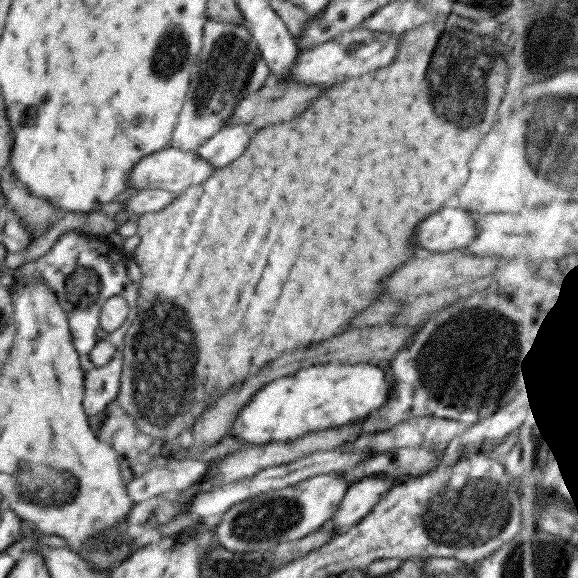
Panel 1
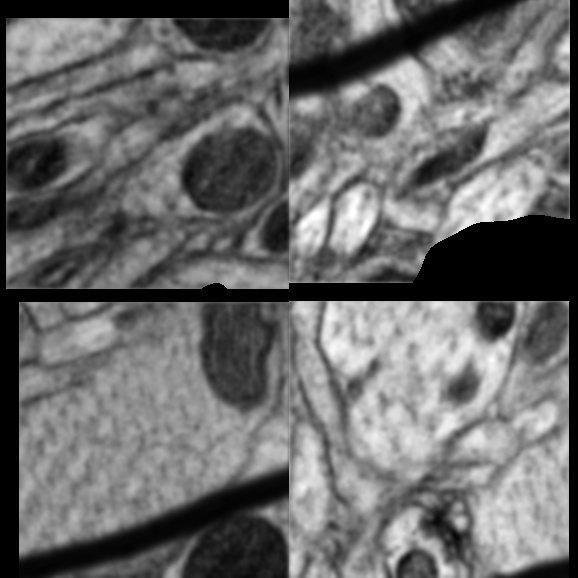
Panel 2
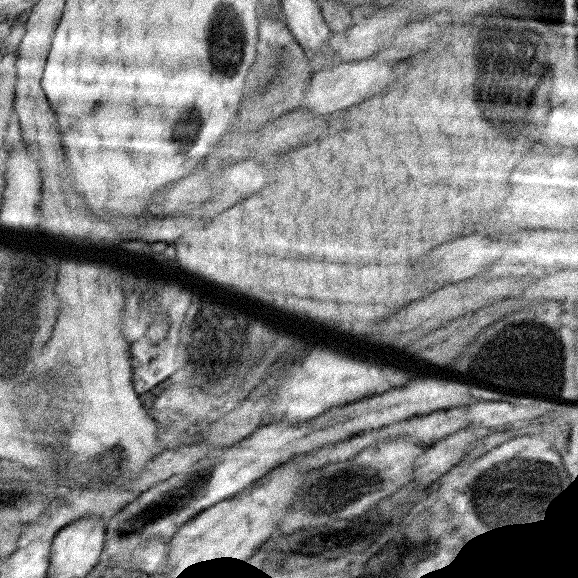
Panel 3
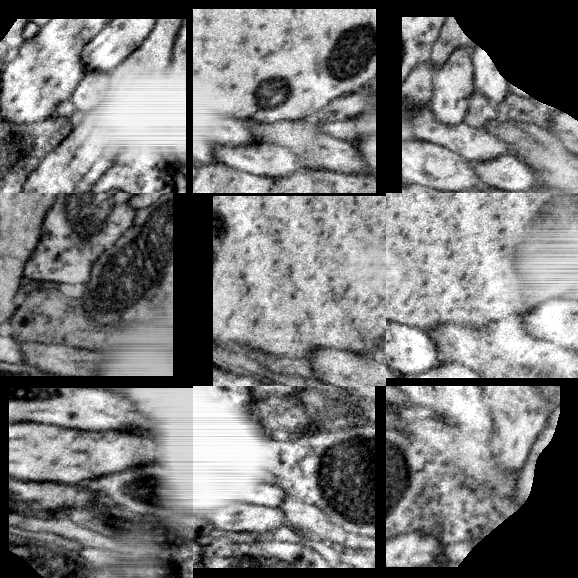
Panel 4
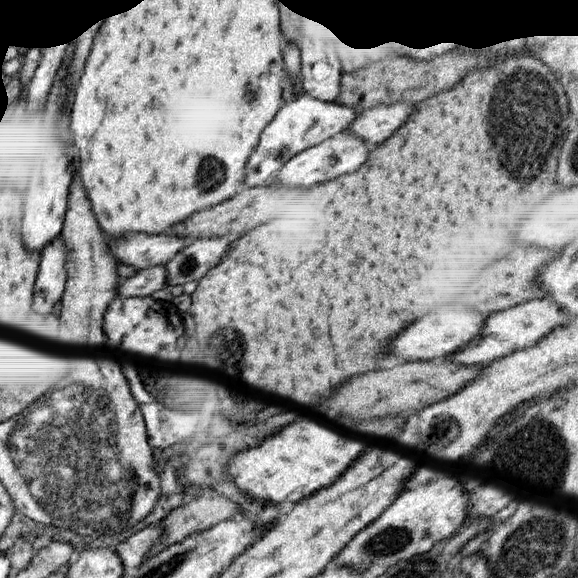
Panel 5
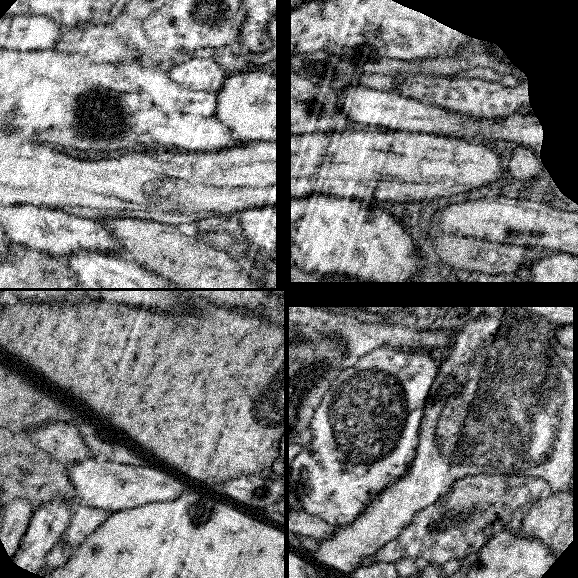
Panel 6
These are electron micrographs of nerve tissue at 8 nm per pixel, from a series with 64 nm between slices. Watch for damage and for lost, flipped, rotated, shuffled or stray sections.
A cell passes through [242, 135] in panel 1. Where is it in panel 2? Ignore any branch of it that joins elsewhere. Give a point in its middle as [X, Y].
[535, 421]

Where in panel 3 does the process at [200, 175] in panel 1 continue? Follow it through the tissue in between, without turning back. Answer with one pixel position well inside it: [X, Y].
[191, 192]

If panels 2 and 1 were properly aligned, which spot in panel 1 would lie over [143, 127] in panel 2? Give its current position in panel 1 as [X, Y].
[383, 477]

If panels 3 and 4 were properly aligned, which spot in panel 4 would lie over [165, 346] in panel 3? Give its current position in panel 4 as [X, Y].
[74, 256]

